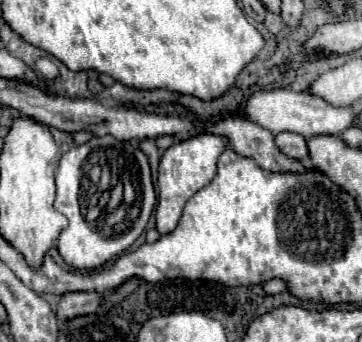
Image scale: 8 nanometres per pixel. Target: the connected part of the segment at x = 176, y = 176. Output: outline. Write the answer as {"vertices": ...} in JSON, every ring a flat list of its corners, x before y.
{"vertices":[[204,133,204,135,190,137,186,141,178,141,164,151,160,159,160,167,158,167,160,193,158,193,158,207,156,207,156,229,160,235,170,233,176,227,186,201,214,179,216,161,224,149,226,149,224,137]]}

